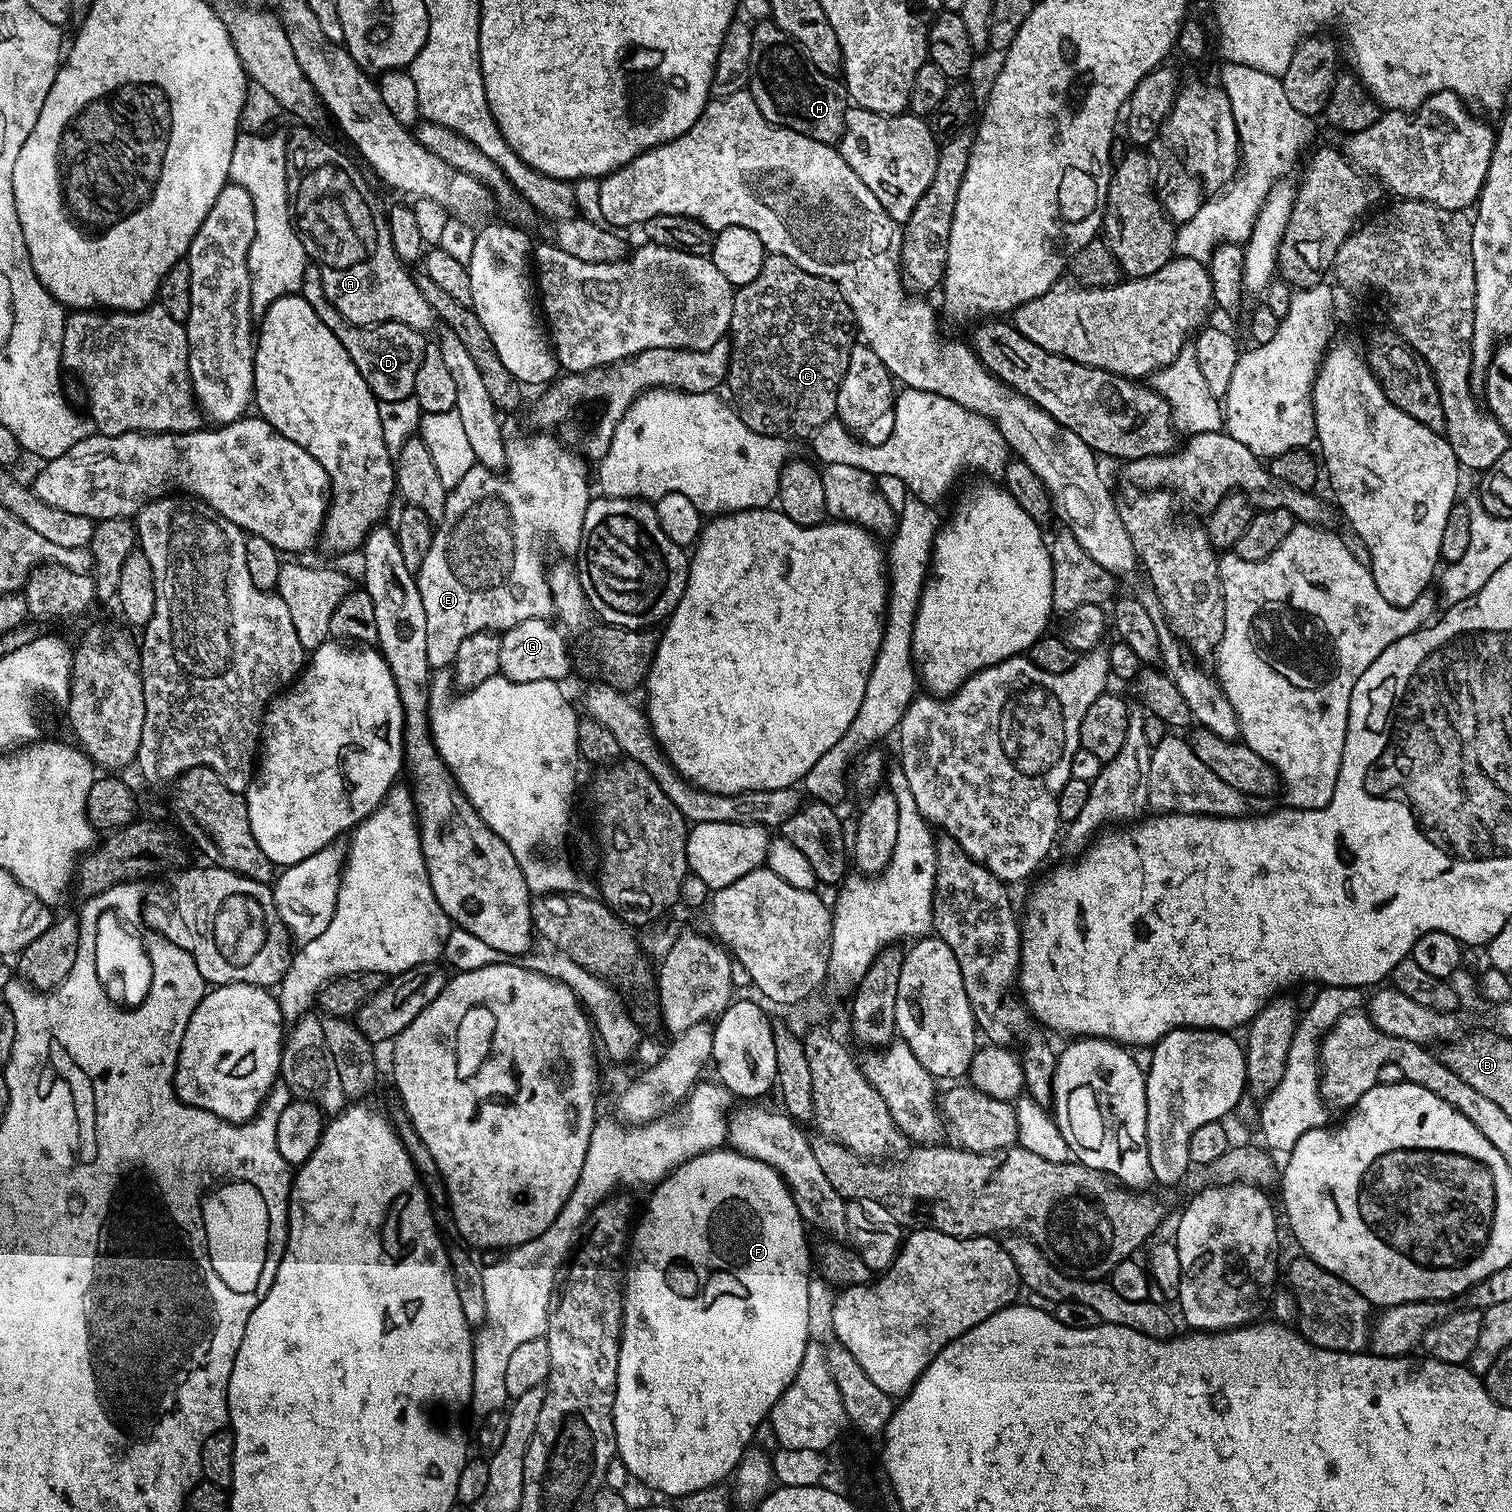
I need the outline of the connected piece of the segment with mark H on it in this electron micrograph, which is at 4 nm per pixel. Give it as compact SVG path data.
M771 19L759 21L752 29L748 88L754 102L758 102L758 110L778 128L789 128L806 134L806 138L831 145L844 134L844 115L850 100L843 83L815 68L796 40Z

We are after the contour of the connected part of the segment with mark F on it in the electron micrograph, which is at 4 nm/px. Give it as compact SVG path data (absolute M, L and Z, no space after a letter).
M725 1146L716 1148L713 1152L703 1152L690 1162L679 1164L665 1180L660 1181L651 1189L652 1197L648 1200L648 1209L644 1212L644 1217L640 1220L640 1225L635 1225L634 1231L630 1236L630 1252L636 1257L630 1260L626 1268L626 1279L622 1284L624 1294L624 1319L620 1325L620 1355L618 1356L618 1378L616 1379L616 1397L614 1398L614 1434L616 1435L616 1456L628 1467L629 1477L641 1480L648 1488L653 1488L656 1492L661 1492L664 1496L675 1498L680 1495L690 1494L691 1491L702 1490L704 1487L712 1487L715 1484L727 1481L735 1473L740 1459L744 1456L746 1449L755 1441L758 1426L764 1420L769 1419L772 1407L783 1396L783 1392L790 1386L795 1375L798 1374L798 1368L802 1363L802 1356L806 1353L806 1346L810 1339L808 1333L808 1323L812 1320L812 1312L808 1309L808 1267L812 1264L812 1256L808 1253L808 1236L804 1219L800 1217L798 1206L794 1202L792 1192L784 1178L778 1174L766 1162L758 1162L758 1158L750 1158L746 1154L737 1152L731 1147Z

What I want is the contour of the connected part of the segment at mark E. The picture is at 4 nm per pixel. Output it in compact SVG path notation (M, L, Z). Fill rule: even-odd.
M536 434L540 436L524 436L521 440L512 440L509 439L507 441L508 449L506 450L506 471L503 474L497 474L491 468L482 468L482 467L475 467L471 468L470 470L466 470L466 478L462 478L462 482L458 482L458 486L454 486L448 493L448 497L446 498L446 510L444 511L444 517L439 520L439 522L435 525L433 534L432 534L432 541L430 542L430 550L426 550L426 558L422 558L422 566L420 567L420 571L415 573L416 577L416 585L418 586L418 590L422 594L422 606L426 609L426 658L430 662L430 666L434 670L444 670L444 668L453 663L456 659L456 655L458 654L458 646L462 642L462 638L470 638L470 634L478 634L479 632L494 632L497 634L502 634L508 628L513 628L514 626L518 626L518 622L526 622L527 620L548 620L549 617L553 615L554 609L552 606L552 585L550 583L549 577L546 575L546 568L544 572L544 560L540 557L540 540L544 540L549 536L550 539L553 540L554 543L557 544L558 547L564 551L564 554L576 554L579 553L580 550L580 539L582 538L582 526L584 525L584 519L586 518L586 506L589 504L590 501L594 498L594 492L591 492L588 489L588 468L589 465L586 463L585 457L583 455L577 454L575 456L574 453L571 452L568 447L565 446L559 439L558 441L555 440L555 435L552 434Z

